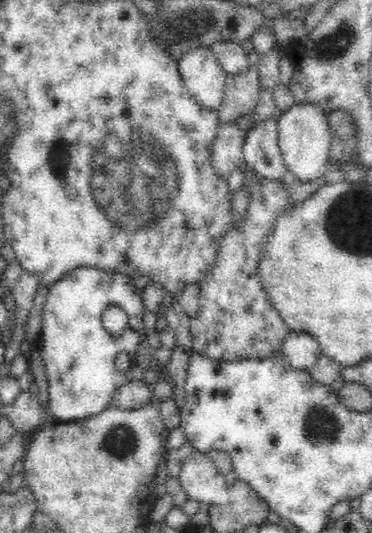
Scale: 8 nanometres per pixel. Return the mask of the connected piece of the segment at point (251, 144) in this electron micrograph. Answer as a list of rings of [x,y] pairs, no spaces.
[[[274,117],[260,121],[252,131],[248,131],[244,143],[244,161],[248,171],[266,179],[286,177],[288,167],[280,153],[278,137],[278,121],[274,121]]]

